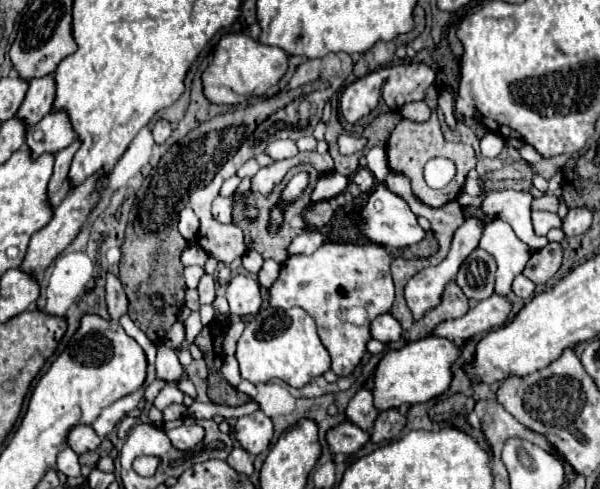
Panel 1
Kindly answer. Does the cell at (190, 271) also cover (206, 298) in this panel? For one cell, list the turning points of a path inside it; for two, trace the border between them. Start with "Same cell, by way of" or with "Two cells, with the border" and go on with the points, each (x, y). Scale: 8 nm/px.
Two cells, with the border (196, 288), (199, 285), (200, 279), (203, 277), (203, 274), (206, 273)

